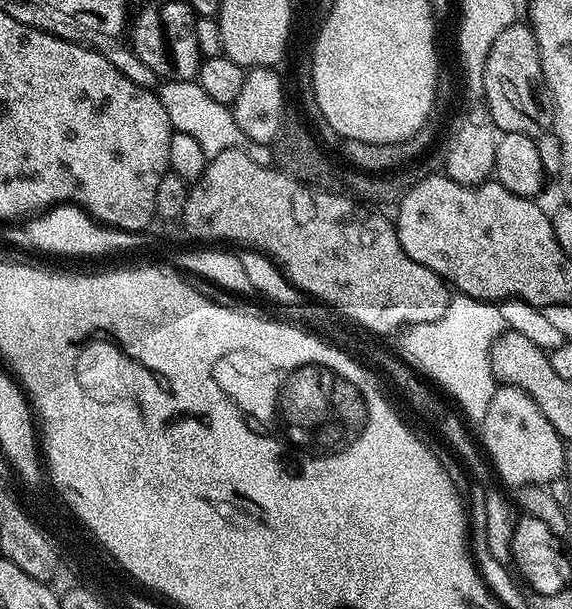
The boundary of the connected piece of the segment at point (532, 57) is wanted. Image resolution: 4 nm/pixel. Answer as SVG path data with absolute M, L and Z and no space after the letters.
M516 21L488 49L484 65L484 105L492 113L499 132L545 135L553 128L554 109L548 98L542 58L533 31L525 22Z

